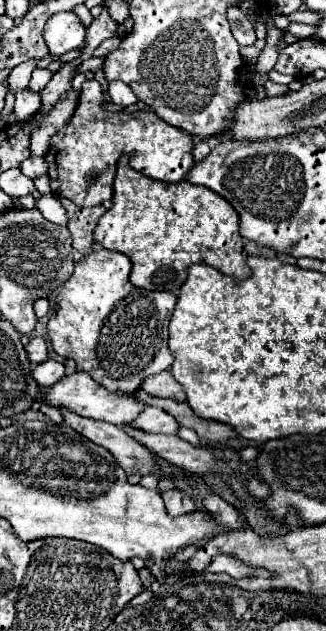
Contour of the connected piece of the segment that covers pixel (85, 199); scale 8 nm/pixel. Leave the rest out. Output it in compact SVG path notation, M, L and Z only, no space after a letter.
M85 80L79 106L67 126L53 138L45 156L49 162L51 188L57 196L73 200L77 206L99 206L111 200L113 176L121 154L129 154L131 168L161 182L179 182L187 176L193 160L193 138L189 132L159 120L155 112L105 112L101 108L101 84Z

